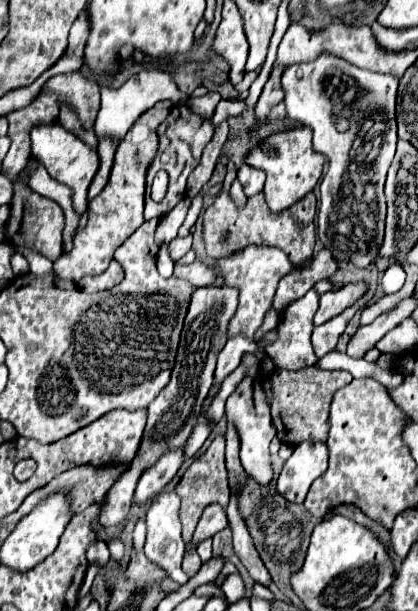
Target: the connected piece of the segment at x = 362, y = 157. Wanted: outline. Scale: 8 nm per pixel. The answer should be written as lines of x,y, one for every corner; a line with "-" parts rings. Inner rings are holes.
321,54
313,62
287,66
283,74
283,90
285,90
285,106
287,116
299,124
313,128
313,148
329,158
327,174
321,180
321,200
317,212
317,236
325,244
327,250
337,260
347,260
359,268
369,266
383,242
385,228
385,174
395,156
397,144
397,122
395,122
395,96
397,96
399,80
393,76
375,74
369,70
355,68
353,64
337,58
333,54
-
331,114
339,118
347,118
351,128
347,132
337,132

